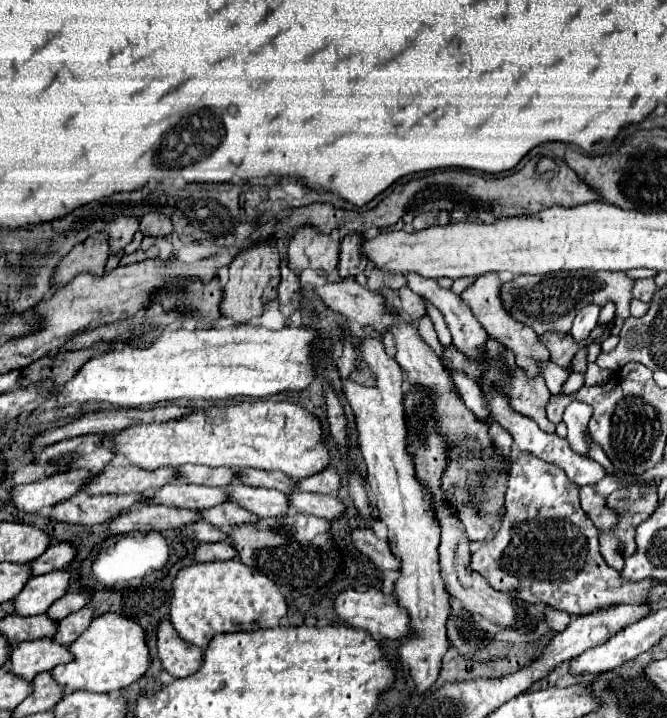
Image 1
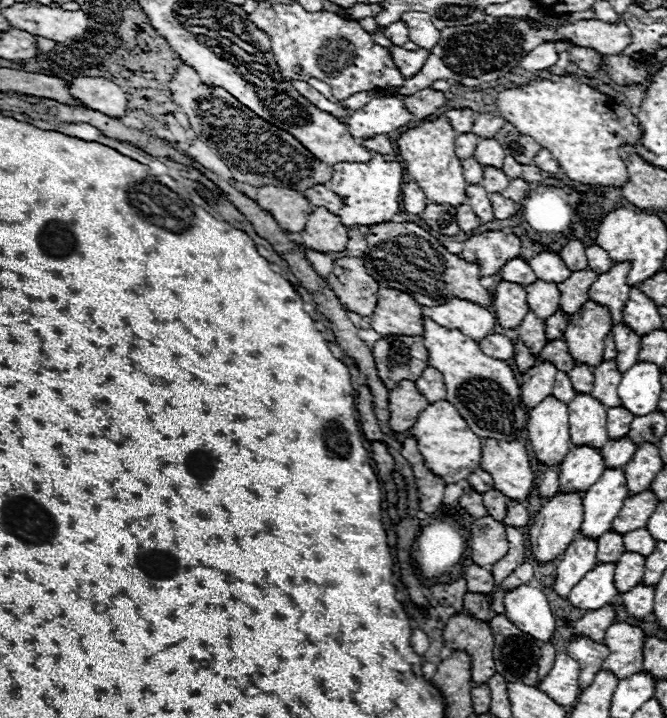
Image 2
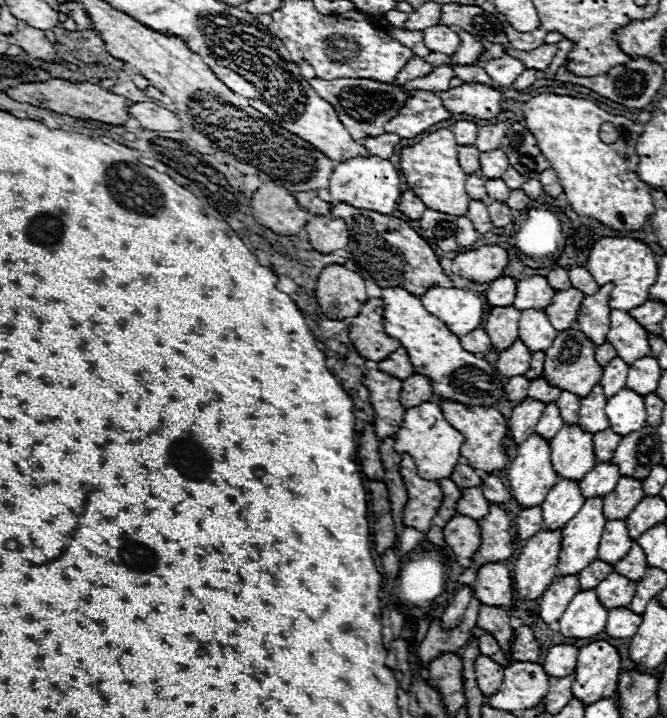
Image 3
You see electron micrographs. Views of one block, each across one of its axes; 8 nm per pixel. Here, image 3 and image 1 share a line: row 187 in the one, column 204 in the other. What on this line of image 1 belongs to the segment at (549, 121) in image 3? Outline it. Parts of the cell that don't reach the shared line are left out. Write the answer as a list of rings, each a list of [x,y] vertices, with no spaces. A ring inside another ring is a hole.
[[[238,558],[190,564],[172,582],[170,622],[180,638],[200,648],[206,648],[214,634],[276,628],[286,610],[286,600],[278,592],[278,586],[264,574],[244,566]]]

